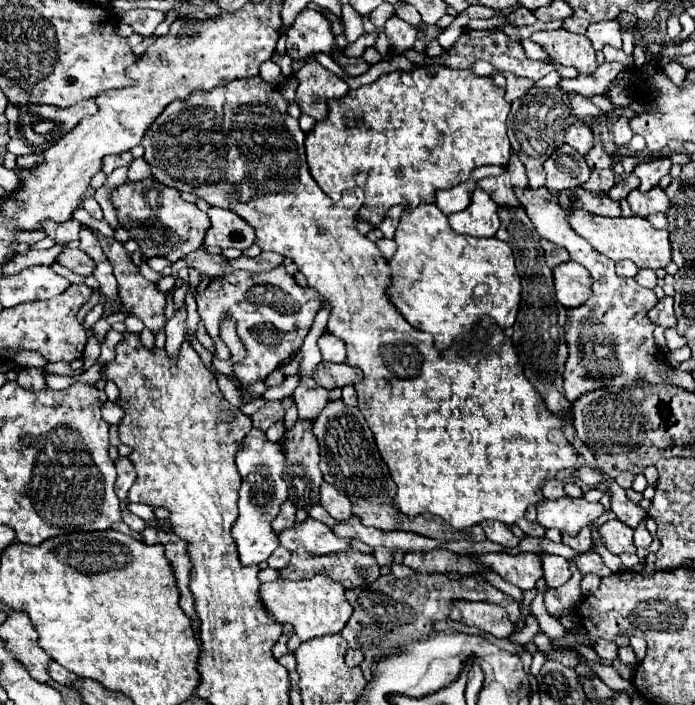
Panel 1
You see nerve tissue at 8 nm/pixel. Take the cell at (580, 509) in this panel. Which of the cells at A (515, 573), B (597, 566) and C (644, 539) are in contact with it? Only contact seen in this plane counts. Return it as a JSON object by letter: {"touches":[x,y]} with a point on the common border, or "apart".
{"A":"apart","B":"apart","C":"apart"}

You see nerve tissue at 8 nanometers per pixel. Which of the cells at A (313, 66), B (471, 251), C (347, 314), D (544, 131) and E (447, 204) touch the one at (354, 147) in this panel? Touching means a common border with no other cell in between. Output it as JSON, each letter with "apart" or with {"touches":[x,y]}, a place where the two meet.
{"A":{"touches":[328,102]},"B":{"touches":[419,204]},"C":{"touches":[323,190]},"D":{"touches":[506,128]},"E":{"touches":[447,188]}}

